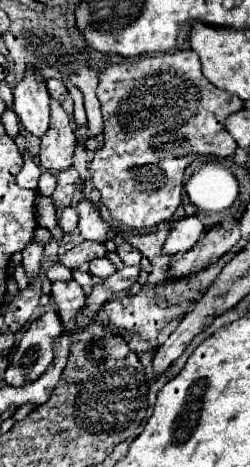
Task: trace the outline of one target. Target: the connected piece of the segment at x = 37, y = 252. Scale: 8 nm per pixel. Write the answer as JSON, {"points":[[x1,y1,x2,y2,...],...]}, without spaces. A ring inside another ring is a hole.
{"points":[[36,239,30,241,28,247,22,251,22,263,26,267,26,273,28,273,30,281,32,279,38,279,38,275,40,275,42,257,44,257,44,243,40,243]]}

